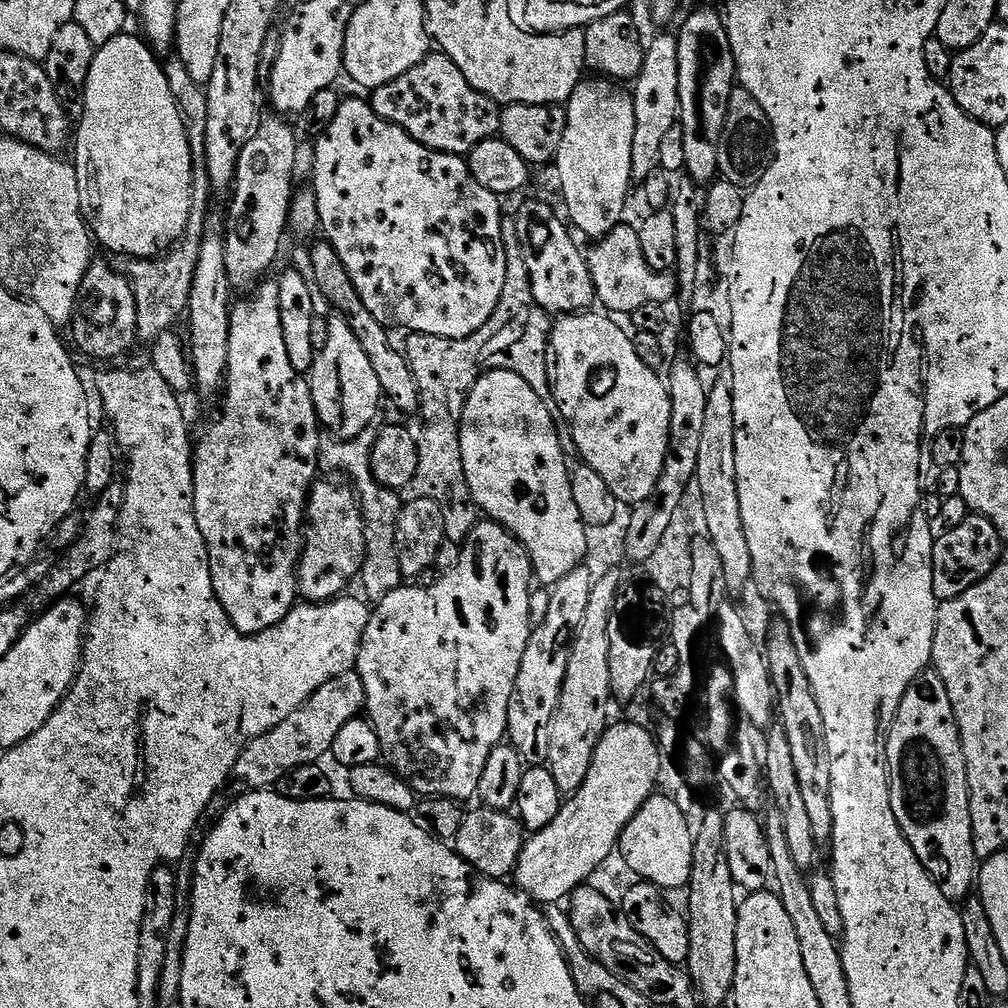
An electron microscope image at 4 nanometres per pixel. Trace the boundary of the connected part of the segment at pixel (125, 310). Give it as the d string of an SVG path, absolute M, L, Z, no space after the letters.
M93 262L84 275L70 325L77 346L96 360L112 360L131 350L132 343L137 343L138 330L138 306L135 305L132 281L123 271L115 272L108 264Z

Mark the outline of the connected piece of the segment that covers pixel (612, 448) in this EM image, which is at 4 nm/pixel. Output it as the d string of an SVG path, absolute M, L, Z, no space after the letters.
M585 310L561 315L553 323L550 356L554 363L550 368L550 392L553 397L556 395L554 408L559 419L564 419L568 423L565 424L567 431L574 434L574 442L580 451L579 459L587 467L598 470L621 505L635 506L650 498L654 486L658 486L670 442L672 396L662 376L660 380L661 373L638 358L632 336L624 333L612 321L615 319L611 315L603 315L599 316L596 310Z

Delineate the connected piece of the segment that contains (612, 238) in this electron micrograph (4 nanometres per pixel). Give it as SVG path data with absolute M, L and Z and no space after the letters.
M622 222L609 236L603 237L592 249L587 249L588 269L592 271L592 281L596 287L597 301L605 304L612 314L624 312L630 314L638 310L638 306L647 304L667 305L668 300L677 299L678 280L675 275L656 272L646 262L642 254L640 233L628 222Z

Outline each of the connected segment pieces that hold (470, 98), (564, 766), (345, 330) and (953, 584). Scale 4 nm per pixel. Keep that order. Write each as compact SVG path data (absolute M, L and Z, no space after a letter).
M439 50L418 62L418 66L406 70L406 74L394 78L394 82L375 89L371 93L370 103L383 120L397 124L401 130L409 132L419 144L425 144L435 152L449 152L452 156L467 157L474 146L478 146L483 140L493 139L500 131L501 105L486 94L474 90L474 86L466 82L462 70L458 70L458 66L454 66L449 56Z
M615 570L593 583L586 614L577 628L565 681L562 682L561 698L550 730L550 754L546 763L562 794L577 792L582 782L586 782L598 742L610 727L608 703L614 700L610 682L610 614L622 587L619 574Z
M332 314L328 316L330 326L330 338L326 338L326 347L316 354L316 361L312 363L310 373L310 383L312 385L312 397L316 407L316 416L325 429L328 428L333 437L338 440L353 440L358 434L362 434L368 428L373 427L372 419L376 416L376 411L380 408L382 401L381 388L378 377L374 374L374 369L370 366L370 361L366 352L362 350L362 345L358 338L354 336L344 316Z
M970 514L966 518L966 522L962 522L962 526L944 528L941 533L941 536L939 533L932 541L934 594L937 601L958 598L966 590L970 590L970 586L982 582L982 578L986 578L990 574L990 570L994 570L994 566L1006 552L1006 542L1000 537L1000 531L996 529L994 522L990 522L979 514Z

